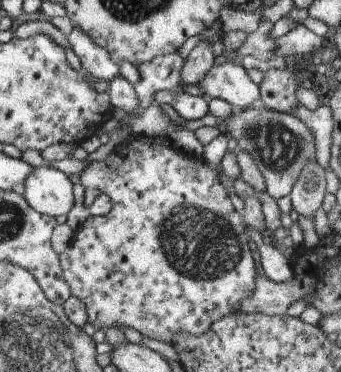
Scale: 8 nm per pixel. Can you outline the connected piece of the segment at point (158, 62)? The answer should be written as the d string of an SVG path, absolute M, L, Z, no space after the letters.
M167 53L166 55L160 55L160 57L154 57L152 61L148 61L148 63L144 63L144 65L138 65L138 81L133 84L134 91L136 91L137 98L139 99L139 107L134 111L134 113L130 113L132 117L136 117L140 112L144 111L148 106L152 104L154 93L162 90L176 90L178 86L182 85L182 90L192 96L199 96L202 98L204 95L200 93L200 89L198 89L197 85L184 85L182 81L180 81L180 71L183 65L183 59L178 56L177 53Z

